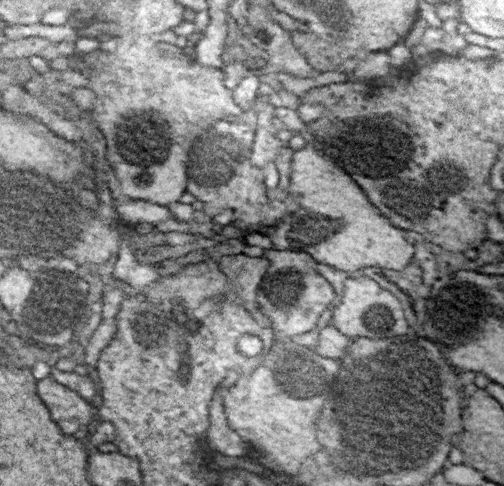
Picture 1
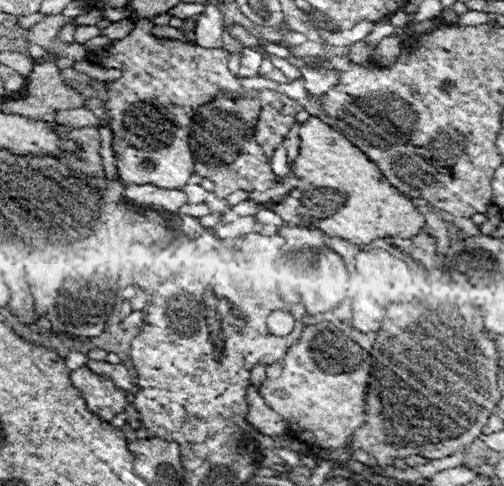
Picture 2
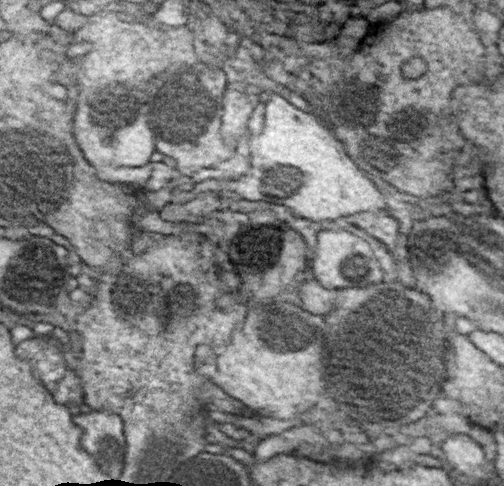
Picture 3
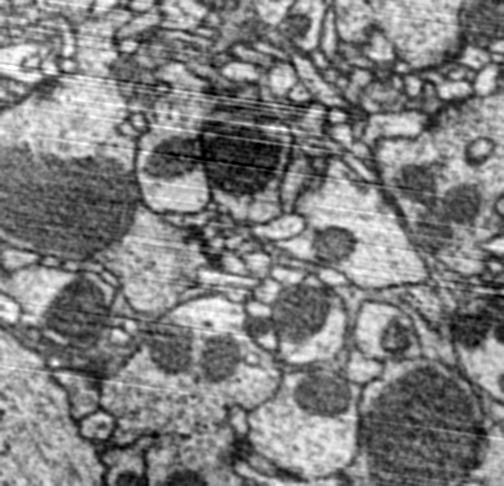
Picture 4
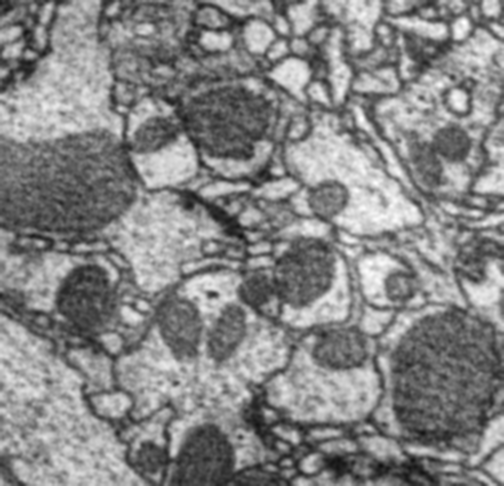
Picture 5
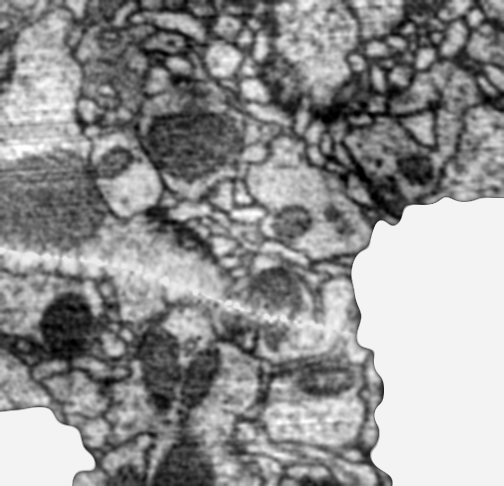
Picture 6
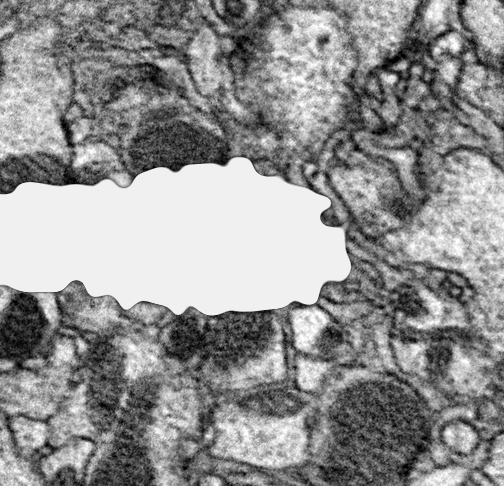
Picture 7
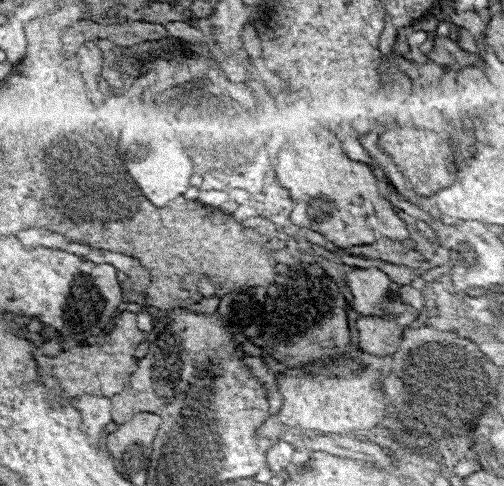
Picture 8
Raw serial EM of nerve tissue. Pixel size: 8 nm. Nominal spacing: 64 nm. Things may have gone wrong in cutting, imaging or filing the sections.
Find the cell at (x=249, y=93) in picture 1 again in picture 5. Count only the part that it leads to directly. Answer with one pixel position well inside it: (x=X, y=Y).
(x=257, y=35)

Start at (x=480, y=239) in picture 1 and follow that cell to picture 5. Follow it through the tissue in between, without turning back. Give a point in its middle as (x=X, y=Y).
(x=441, y=151)

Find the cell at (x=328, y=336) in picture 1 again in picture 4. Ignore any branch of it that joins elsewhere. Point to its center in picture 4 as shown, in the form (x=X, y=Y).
(x=360, y=370)

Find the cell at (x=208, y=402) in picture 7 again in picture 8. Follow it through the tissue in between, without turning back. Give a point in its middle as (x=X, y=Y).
(x=251, y=349)

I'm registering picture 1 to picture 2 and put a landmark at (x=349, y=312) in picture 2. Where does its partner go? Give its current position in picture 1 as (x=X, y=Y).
(x=317, y=340)

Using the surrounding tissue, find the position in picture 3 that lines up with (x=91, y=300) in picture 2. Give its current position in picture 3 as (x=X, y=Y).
(x=37, y=275)

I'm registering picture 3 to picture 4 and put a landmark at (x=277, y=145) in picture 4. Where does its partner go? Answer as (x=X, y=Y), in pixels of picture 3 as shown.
(x=213, y=89)

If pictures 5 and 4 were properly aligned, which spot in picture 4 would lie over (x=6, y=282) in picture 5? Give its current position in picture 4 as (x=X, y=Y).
(x=3, y=293)

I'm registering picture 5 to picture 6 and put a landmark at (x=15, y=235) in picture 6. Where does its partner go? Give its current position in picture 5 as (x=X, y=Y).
(x=50, y=210)

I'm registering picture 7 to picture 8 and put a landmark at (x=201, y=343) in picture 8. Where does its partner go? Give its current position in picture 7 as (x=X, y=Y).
(x=138, y=371)

